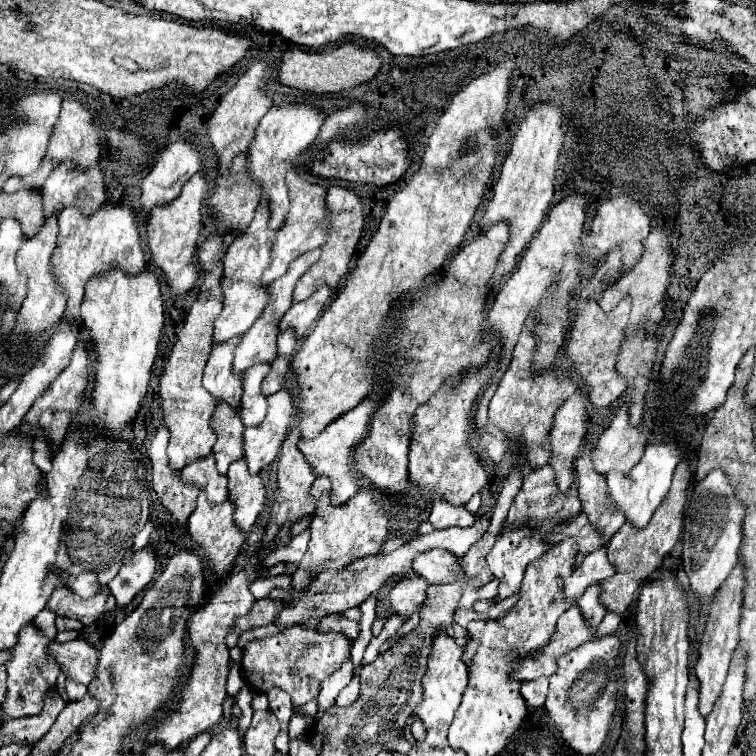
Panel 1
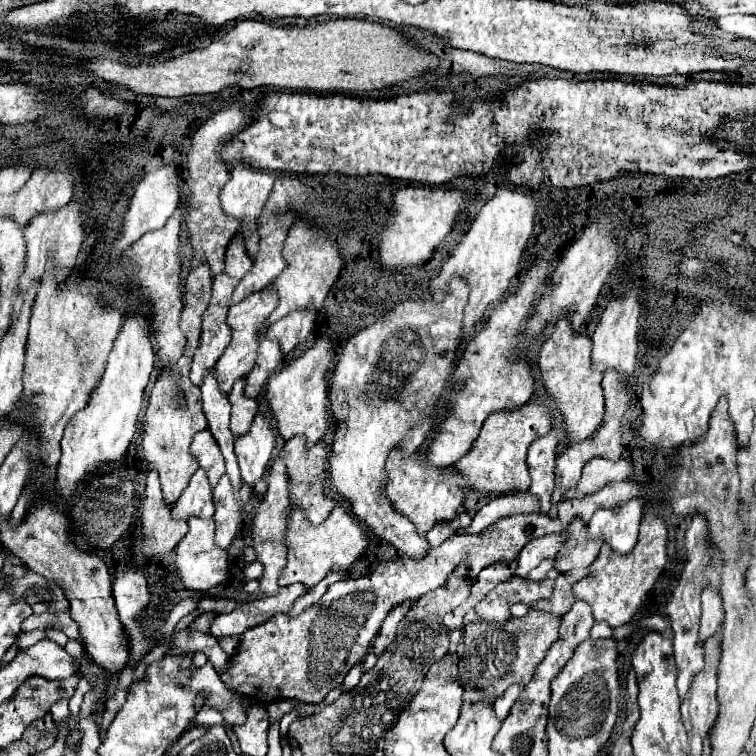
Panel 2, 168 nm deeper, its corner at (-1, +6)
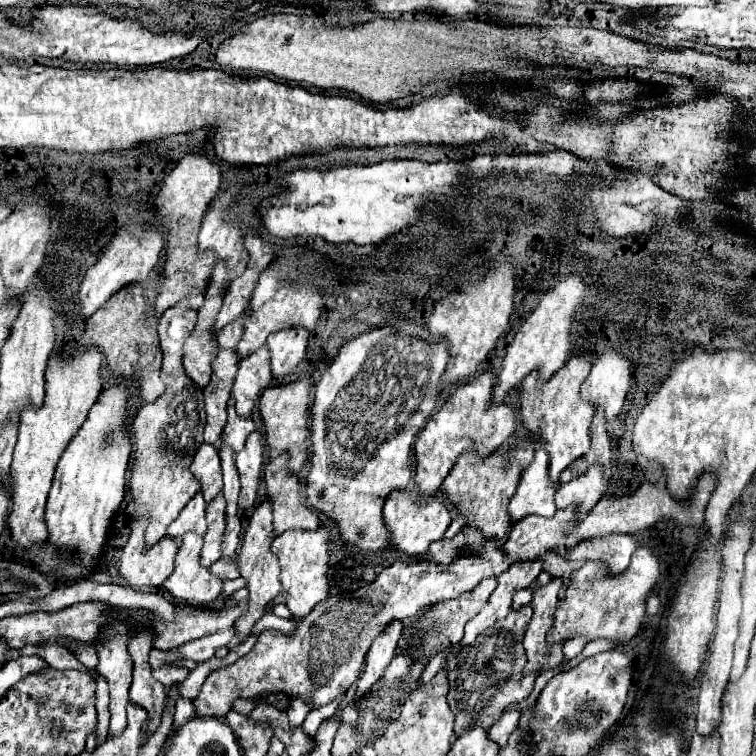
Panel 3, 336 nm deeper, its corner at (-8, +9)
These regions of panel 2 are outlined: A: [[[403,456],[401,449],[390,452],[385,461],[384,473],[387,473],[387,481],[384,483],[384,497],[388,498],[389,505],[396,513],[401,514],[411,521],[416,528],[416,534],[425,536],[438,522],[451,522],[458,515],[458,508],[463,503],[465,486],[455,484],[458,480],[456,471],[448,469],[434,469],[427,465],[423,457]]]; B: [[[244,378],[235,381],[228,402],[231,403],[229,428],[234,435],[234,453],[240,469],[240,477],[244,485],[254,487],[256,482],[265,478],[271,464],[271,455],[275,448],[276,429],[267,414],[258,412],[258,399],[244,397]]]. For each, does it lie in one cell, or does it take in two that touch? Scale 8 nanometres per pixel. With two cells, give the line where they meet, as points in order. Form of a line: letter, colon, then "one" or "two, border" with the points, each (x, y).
A: one
B: two, border (258, 412), (254, 416), (248, 430), (236, 438)

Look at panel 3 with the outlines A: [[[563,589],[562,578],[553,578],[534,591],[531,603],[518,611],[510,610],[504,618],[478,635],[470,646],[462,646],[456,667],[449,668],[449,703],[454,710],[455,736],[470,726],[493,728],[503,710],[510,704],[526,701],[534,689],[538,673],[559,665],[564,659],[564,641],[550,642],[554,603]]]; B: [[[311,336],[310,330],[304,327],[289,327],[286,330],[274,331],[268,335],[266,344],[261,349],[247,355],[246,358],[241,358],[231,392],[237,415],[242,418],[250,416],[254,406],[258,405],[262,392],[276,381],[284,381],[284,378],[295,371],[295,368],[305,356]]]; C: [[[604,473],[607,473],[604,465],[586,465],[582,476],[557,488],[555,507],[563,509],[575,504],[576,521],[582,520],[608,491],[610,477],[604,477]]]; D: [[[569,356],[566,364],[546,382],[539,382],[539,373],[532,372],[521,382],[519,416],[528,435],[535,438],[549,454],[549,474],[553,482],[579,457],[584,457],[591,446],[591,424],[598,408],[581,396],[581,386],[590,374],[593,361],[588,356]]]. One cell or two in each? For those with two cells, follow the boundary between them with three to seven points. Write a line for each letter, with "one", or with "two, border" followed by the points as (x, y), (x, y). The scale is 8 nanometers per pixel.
A: two, border (529, 604), (532, 613), (522, 637), (522, 648), (526, 655), (523, 670), (537, 673)
B: two, border (266, 343), (270, 354), (270, 372), (276, 380)
C: one
D: one

